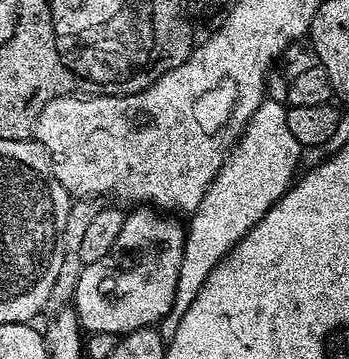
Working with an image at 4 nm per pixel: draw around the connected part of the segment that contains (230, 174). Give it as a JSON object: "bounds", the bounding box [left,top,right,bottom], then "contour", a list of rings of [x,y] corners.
{"bounds":[160,98,304,342],"contour":[[[273,98],[263,99],[256,114],[252,114],[248,126],[242,131],[242,136],[234,143],[234,148],[226,157],[226,161],[222,163],[222,168],[216,174],[216,178],[208,186],[200,206],[189,217],[190,224],[188,220],[186,228],[186,245],[180,262],[180,278],[176,282],[176,298],[172,302],[172,310],[160,322],[163,340],[169,342],[174,337],[180,318],[184,318],[184,314],[188,310],[188,306],[192,306],[196,294],[200,294],[208,274],[212,274],[216,265],[246,237],[248,230],[252,230],[252,226],[256,226],[256,222],[260,222],[260,218],[264,218],[268,209],[286,193],[286,189],[294,182],[296,173],[299,171],[298,159],[304,155],[304,149],[301,144],[296,142],[296,138],[292,138],[292,130],[288,130],[286,110],[285,104],[279,104]]]}

